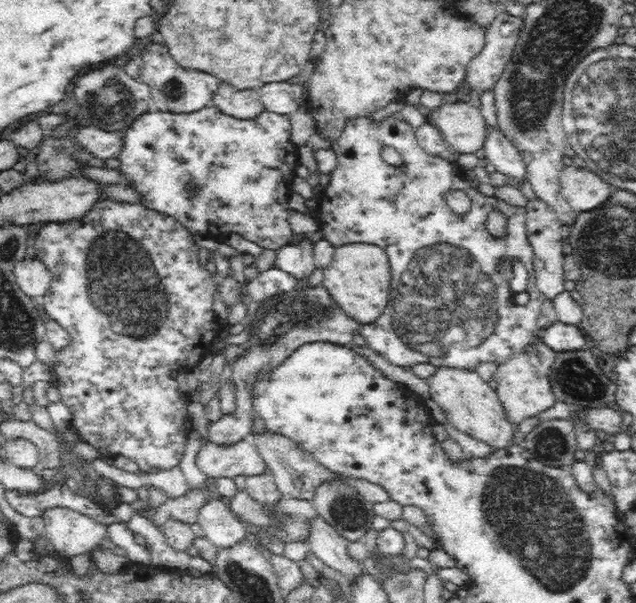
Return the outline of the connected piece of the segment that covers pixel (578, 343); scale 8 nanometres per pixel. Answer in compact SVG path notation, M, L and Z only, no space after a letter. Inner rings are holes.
M555 322L544 329L543 342L555 352L588 350L589 339L581 333L580 326Z

